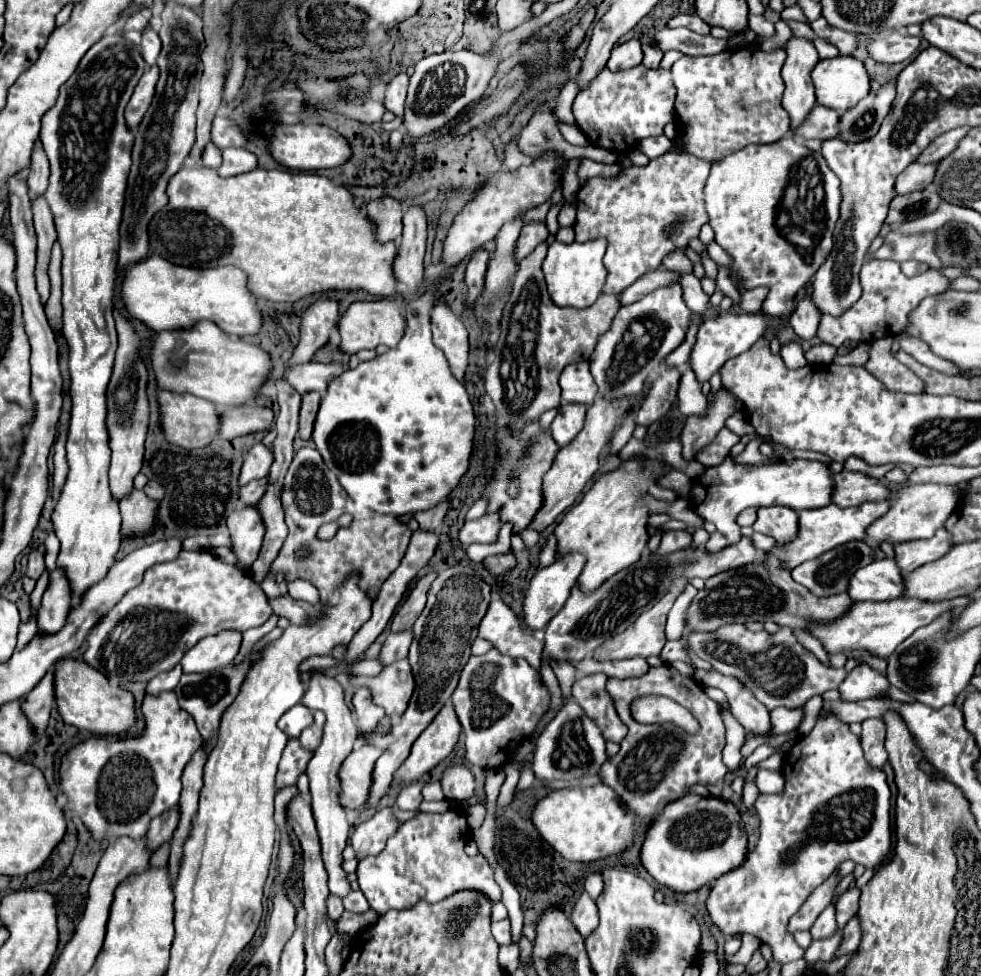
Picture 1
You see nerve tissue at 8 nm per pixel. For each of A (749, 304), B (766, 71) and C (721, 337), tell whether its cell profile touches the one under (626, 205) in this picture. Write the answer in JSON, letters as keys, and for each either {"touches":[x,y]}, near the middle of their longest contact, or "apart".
{"A":"apart","B":{"touches":[694,156]},"C":"apart"}

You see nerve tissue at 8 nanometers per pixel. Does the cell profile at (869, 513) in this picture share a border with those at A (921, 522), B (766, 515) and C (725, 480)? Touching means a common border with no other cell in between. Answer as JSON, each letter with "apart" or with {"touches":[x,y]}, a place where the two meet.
{"A":{"touches":[879,518]},"B":{"touches":[797,532]},"C":{"touches":[815,508]}}

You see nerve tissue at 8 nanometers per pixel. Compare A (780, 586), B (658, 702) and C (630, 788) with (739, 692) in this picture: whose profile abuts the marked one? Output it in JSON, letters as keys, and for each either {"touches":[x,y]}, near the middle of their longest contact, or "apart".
{"A":"apart","B":"apart","C":{"touches":[698,682]}}

